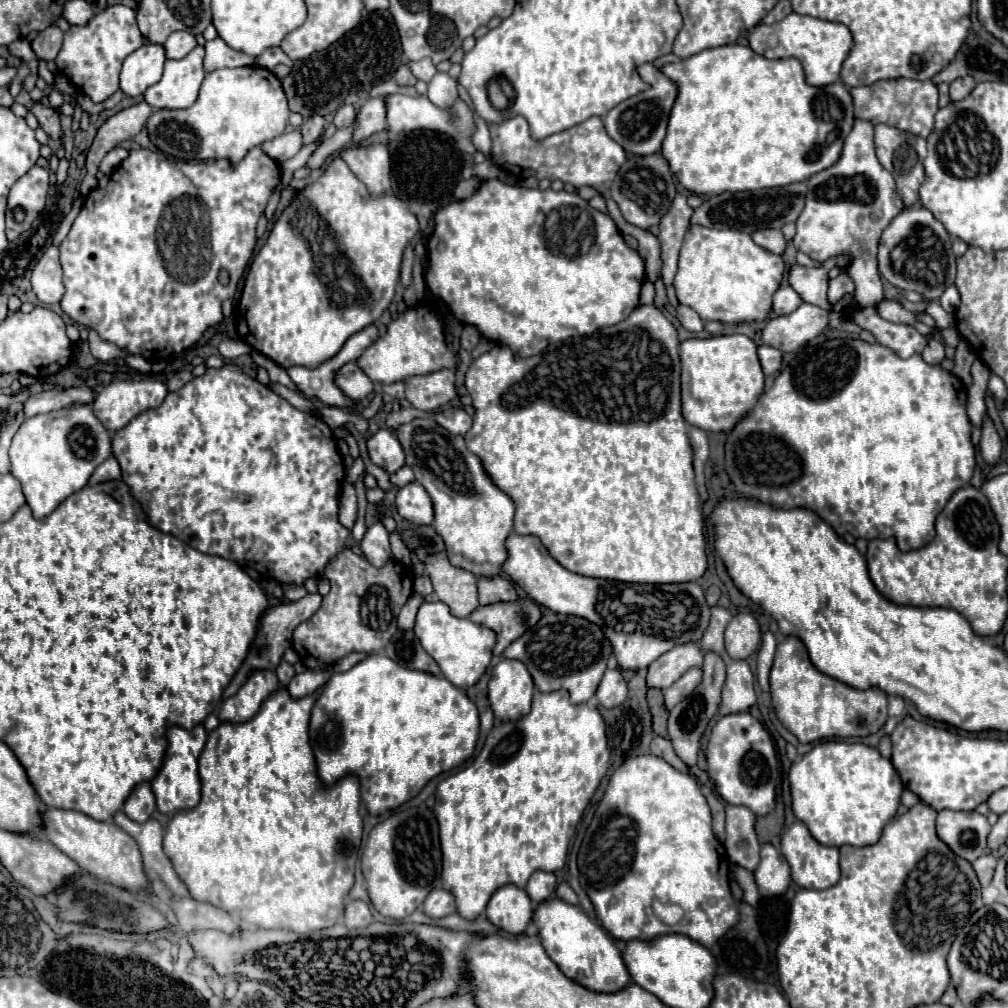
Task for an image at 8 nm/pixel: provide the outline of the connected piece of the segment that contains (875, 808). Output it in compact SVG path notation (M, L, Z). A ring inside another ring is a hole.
M820 742L808 754L804 754L790 768L790 790L792 790L792 810L798 820L802 820L812 836L826 846L872 846L880 840L882 828L896 814L900 806L900 794L904 784L896 774L890 760L882 758L880 752L866 744L848 742Z

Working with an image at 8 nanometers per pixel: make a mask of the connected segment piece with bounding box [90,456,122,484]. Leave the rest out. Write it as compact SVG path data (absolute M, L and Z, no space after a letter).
M110 456L110 458L106 458L96 470L94 470L94 474L92 474L92 478L90 478L90 484L96 484L96 482L106 482L106 480L116 480L116 478L120 478L120 464L118 464L118 460L114 458L114 456Z

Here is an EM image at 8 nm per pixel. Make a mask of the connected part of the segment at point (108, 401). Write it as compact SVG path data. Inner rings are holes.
M146 378L146 380L114 380L110 382L94 400L94 414L100 418L100 422L104 422L104 426L110 432L116 432L120 428L124 428L132 418L136 418L138 414L142 414L144 410L156 408L162 404L162 400L166 398L168 388L164 382L154 380L154 378Z

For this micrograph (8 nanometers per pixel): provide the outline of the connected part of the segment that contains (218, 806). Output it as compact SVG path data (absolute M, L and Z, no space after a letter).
M278 686L260 706L258 714L240 724L232 722L222 722L216 730L208 734L204 752L200 756L200 778L202 778L202 798L196 808L176 812L166 828L164 836L164 850L168 850L168 858L172 858L172 864L176 866L176 872L184 882L188 882L188 890L192 898L200 898L202 902L212 902L214 906L220 906L226 912L238 910L242 922L246 924L256 924L258 928L274 930L274 928L284 928L292 932L312 932L312 930L322 930L330 928L336 922L340 922L344 914L344 898L348 896L352 884L354 884L354 862L358 858L358 848L362 840L362 818L360 818L360 782L356 776L344 776L336 780L332 786L324 786L322 780L318 778L316 772L316 760L314 752L310 746L310 736L308 736L308 722L310 722L310 710L316 702L316 698L322 693L323 687L318 688L314 694L304 696L304 698L292 698L288 694L286 686Z

